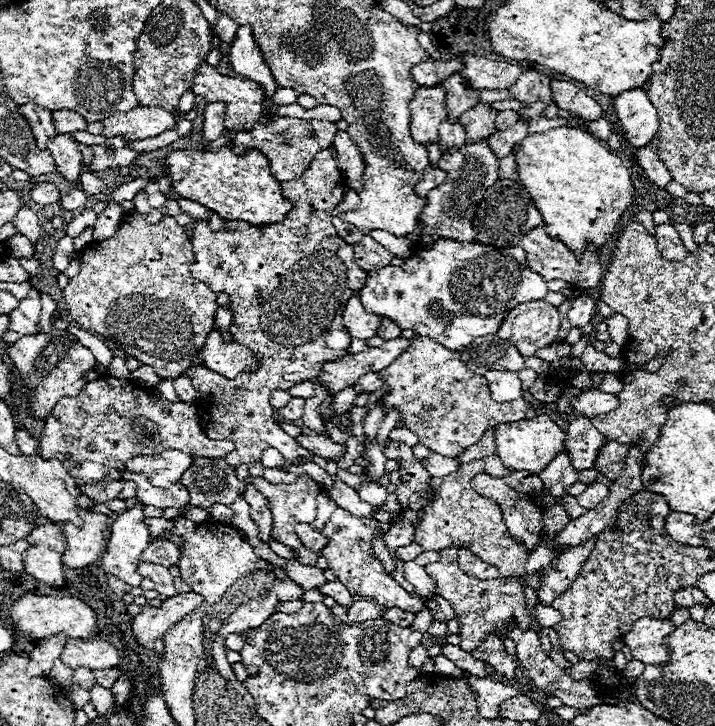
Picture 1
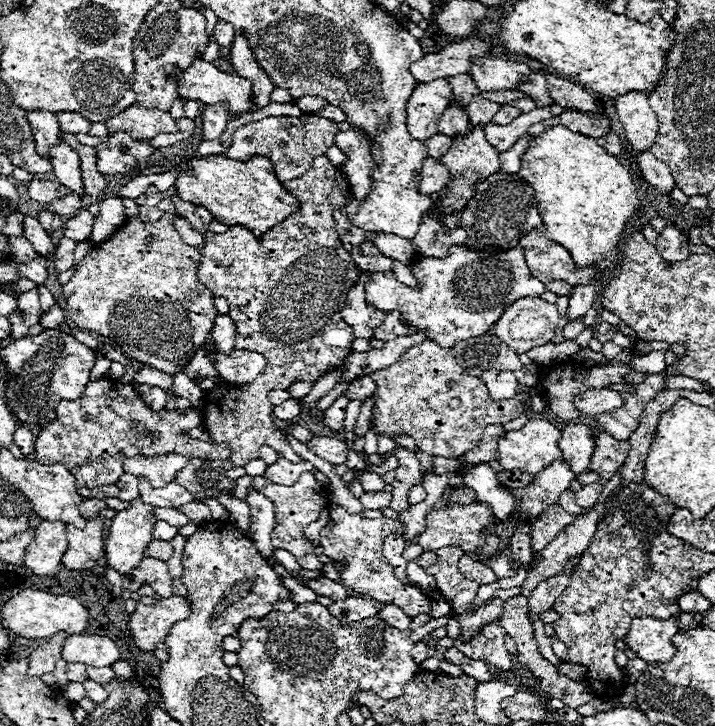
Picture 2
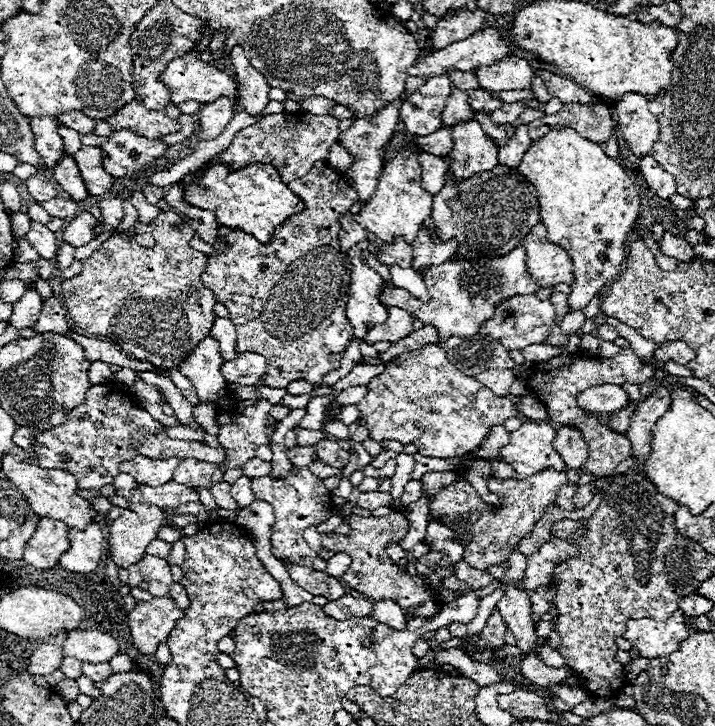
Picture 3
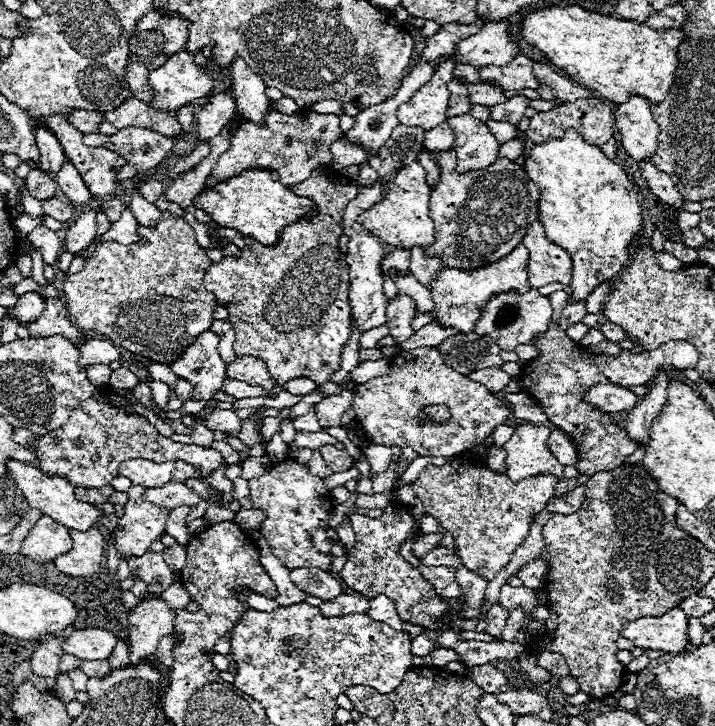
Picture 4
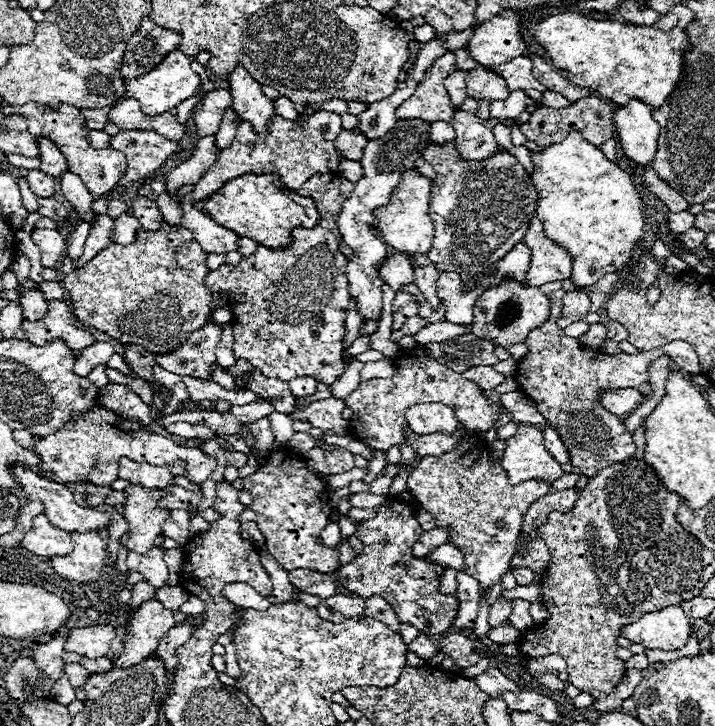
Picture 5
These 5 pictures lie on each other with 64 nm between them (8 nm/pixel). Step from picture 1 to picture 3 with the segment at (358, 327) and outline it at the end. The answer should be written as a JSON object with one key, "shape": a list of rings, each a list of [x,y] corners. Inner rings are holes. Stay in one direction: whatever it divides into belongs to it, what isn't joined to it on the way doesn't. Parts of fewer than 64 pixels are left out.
{"shape":[[[364,238],[358,244],[354,244],[346,254],[352,268],[352,284],[348,288],[348,304],[346,304],[346,316],[354,328],[354,336],[362,338],[370,328],[376,324],[382,324],[388,316],[382,300],[382,278],[376,274],[370,266],[364,264],[362,252],[378,254],[378,246]]]}

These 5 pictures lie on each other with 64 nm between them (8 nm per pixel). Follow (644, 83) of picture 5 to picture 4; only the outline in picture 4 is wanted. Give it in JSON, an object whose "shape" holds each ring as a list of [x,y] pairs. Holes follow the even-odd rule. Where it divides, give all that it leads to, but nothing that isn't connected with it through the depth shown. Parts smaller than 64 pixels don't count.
{"shape":[[[550,6],[544,10],[534,10],[524,16],[520,34],[526,42],[544,52],[546,58],[564,70],[576,84],[598,92],[602,98],[614,104],[622,104],[628,100],[628,96],[644,96],[650,104],[660,104],[674,84],[674,72],[678,68],[678,46],[684,42],[682,30],[652,30],[646,24],[602,16],[580,6]]]}

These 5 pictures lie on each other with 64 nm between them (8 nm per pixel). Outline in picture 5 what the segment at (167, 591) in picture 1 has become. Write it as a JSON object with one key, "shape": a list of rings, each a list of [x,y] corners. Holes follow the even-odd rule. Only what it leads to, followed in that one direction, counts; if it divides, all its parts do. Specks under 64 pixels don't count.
{"shape":[[[154,546],[144,554],[128,552],[126,564],[132,572],[140,572],[148,584],[162,588],[164,582],[168,580],[168,568],[166,568],[166,562],[162,556],[164,556],[164,548]]]}

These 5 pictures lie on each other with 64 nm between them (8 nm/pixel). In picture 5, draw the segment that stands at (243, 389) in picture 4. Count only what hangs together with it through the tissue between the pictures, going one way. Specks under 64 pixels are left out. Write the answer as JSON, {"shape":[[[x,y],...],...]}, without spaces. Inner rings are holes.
{"shape":[[[212,364],[212,380],[214,380],[218,386],[224,386],[224,388],[228,388],[228,390],[236,390],[236,388],[234,388],[234,378],[232,378],[224,368],[220,368],[220,366],[216,366],[216,364]]]}

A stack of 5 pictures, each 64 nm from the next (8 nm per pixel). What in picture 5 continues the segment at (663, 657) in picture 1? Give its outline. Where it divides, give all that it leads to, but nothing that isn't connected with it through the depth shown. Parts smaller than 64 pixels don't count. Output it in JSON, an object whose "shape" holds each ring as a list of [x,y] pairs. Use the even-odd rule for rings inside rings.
{"shape":[[[680,606],[648,612],[634,624],[622,628],[622,636],[648,650],[680,650],[690,638],[690,618]]]}

